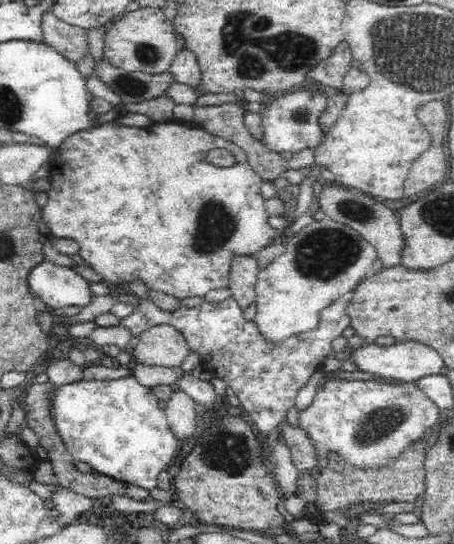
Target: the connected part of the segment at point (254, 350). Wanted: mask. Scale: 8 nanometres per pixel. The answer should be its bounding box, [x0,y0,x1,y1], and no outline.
[121,291,352,439]

